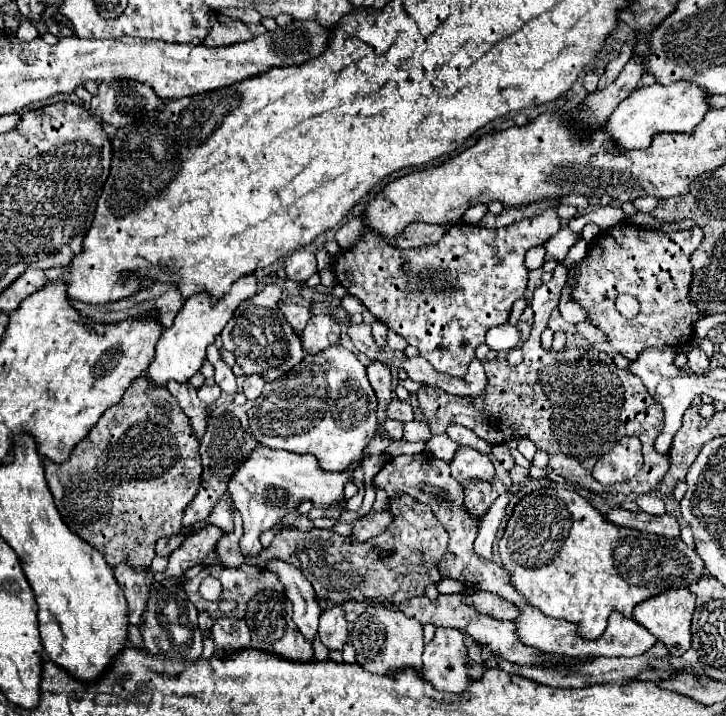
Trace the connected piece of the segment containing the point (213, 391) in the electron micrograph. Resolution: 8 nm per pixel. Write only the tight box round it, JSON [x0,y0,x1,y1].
[198,384,222,404]

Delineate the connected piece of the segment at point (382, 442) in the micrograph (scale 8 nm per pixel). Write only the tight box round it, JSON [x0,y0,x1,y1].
[364,436,390,456]

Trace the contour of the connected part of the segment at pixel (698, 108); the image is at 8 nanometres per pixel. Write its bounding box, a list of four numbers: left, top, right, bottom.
[602,82,708,150]

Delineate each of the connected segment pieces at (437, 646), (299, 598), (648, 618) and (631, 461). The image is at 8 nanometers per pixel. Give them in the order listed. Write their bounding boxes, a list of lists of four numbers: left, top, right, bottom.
[[422,630,472,694],[266,562,318,642],[634,588,694,656],[594,436,642,484]]

